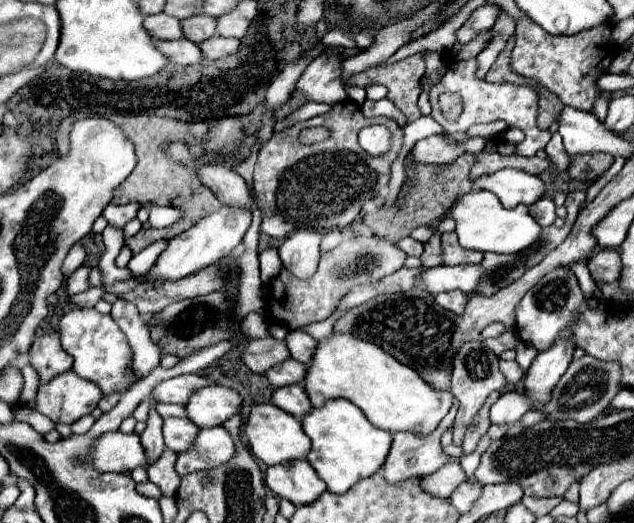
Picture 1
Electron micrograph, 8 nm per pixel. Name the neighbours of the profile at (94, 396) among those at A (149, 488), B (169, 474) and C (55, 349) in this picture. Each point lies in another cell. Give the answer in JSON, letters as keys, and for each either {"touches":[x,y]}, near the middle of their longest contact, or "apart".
{"A":"apart","B":"apart","C":{"touches":[55,376]}}

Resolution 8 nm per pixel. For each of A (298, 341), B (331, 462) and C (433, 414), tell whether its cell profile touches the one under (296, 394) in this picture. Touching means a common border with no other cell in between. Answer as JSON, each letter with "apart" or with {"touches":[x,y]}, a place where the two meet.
{"A":"apart","B":{"touches":[306,413]},"C":{"touches":[306,395]}}

